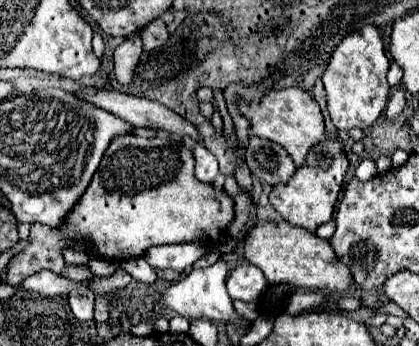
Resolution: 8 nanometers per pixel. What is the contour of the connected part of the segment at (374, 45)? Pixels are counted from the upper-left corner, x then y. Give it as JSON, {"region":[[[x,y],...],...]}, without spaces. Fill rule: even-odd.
{"region":[[[364,25],[360,31],[348,35],[332,53],[332,59],[326,67],[326,73],[322,77],[326,99],[328,99],[328,111],[332,117],[332,123],[338,131],[348,131],[352,127],[366,129],[370,127],[380,115],[382,109],[388,103],[388,57],[384,55],[384,43],[380,39],[380,31],[374,25]]]}

